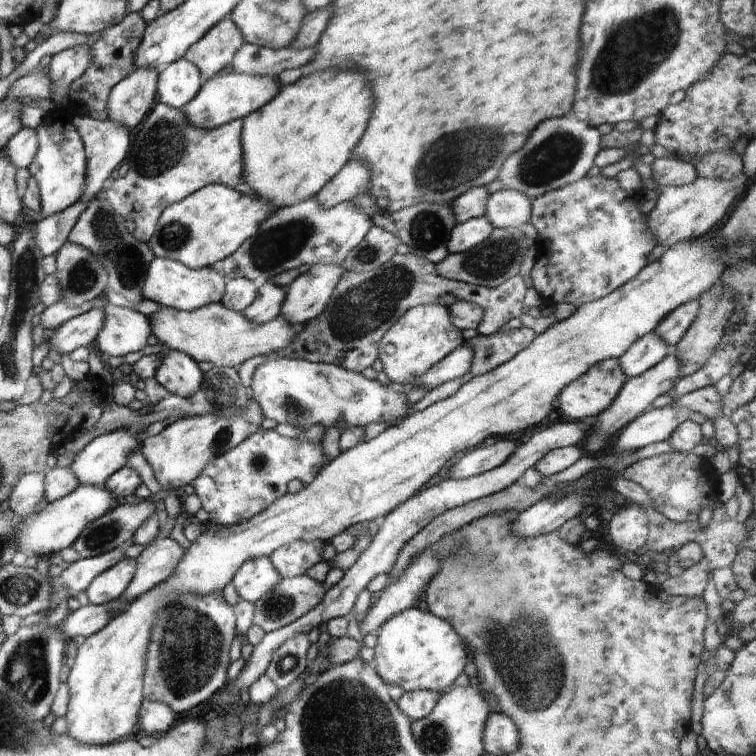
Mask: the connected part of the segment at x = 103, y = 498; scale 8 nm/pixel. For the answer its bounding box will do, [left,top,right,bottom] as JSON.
[18,484,118,560]

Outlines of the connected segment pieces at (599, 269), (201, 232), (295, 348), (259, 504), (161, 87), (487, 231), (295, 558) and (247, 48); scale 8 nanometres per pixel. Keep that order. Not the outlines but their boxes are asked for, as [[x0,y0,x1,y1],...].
[[529,175,657,307],[148,183,276,269],[237,253,527,387],[191,429,322,526],[157,57,202,108],[447,215,495,254],[269,541,323,579],[231,43,316,77]]

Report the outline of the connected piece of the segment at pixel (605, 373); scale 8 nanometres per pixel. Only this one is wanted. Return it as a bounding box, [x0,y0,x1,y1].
[557,358,627,421]

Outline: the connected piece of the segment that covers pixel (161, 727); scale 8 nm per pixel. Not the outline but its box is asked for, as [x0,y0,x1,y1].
[138,699,182,739]

